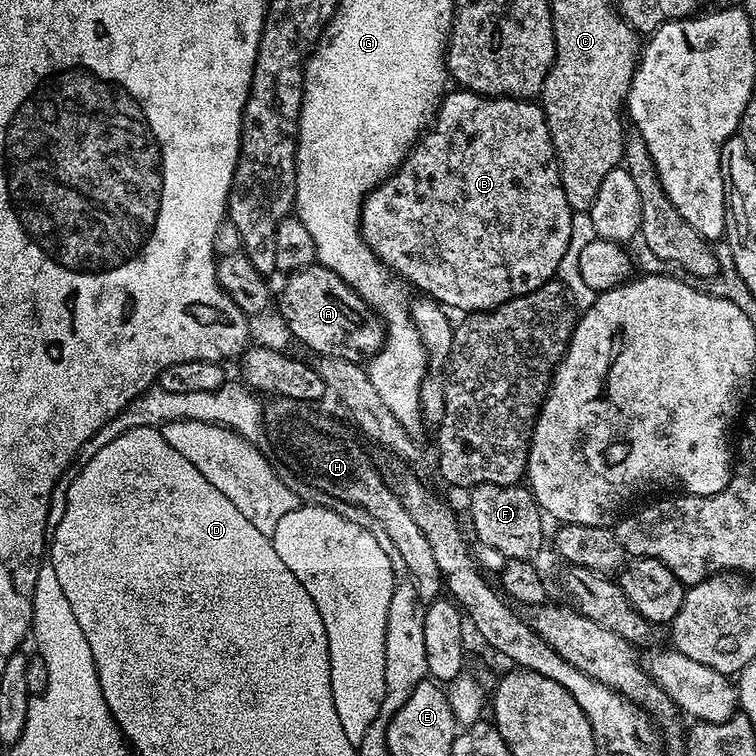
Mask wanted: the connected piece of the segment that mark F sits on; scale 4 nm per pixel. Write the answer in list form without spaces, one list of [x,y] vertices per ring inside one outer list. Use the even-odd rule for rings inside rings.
[[[480,484],[477,488],[471,489],[468,500],[468,512],[472,515],[472,528],[476,531],[476,540],[486,546],[493,547],[498,553],[504,556],[505,560],[530,560],[535,561],[536,556],[546,546],[544,540],[544,520],[540,505],[532,497],[532,489],[520,484]]]

